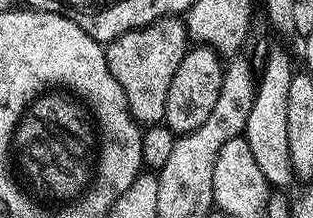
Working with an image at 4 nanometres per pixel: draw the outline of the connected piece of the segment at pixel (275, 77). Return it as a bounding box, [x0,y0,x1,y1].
[242,48,294,189]

